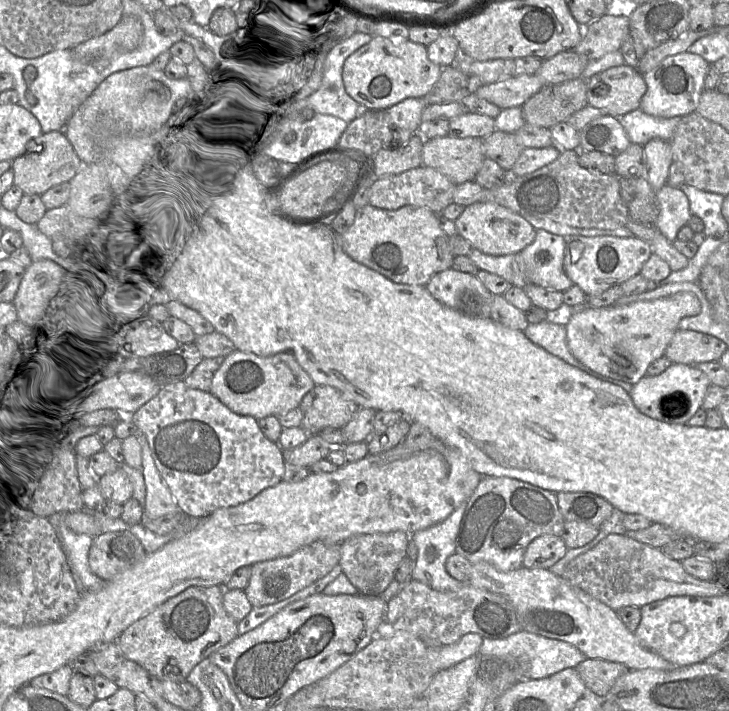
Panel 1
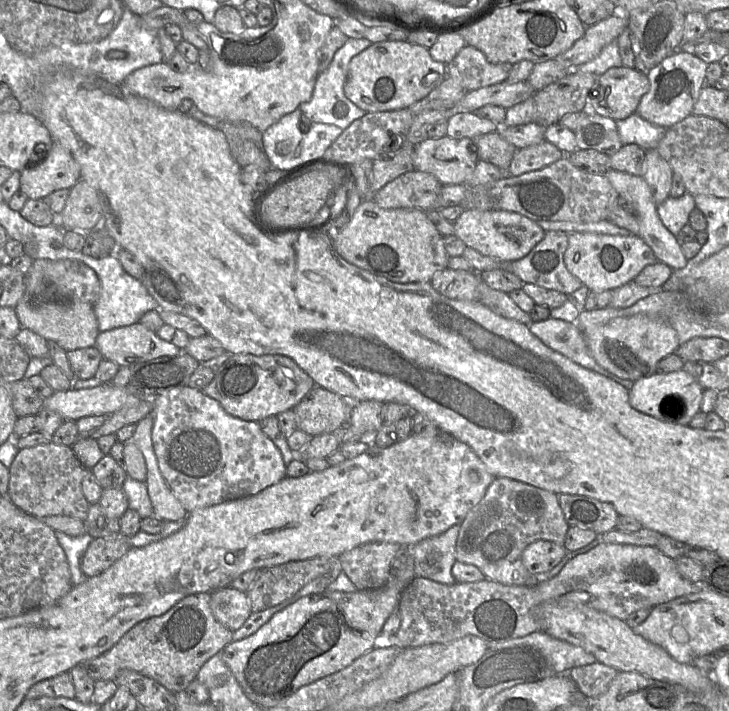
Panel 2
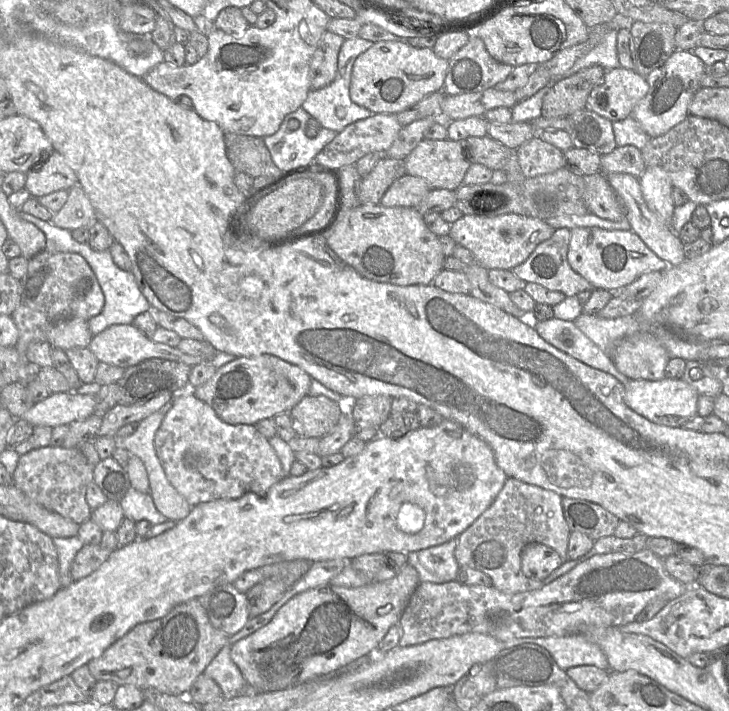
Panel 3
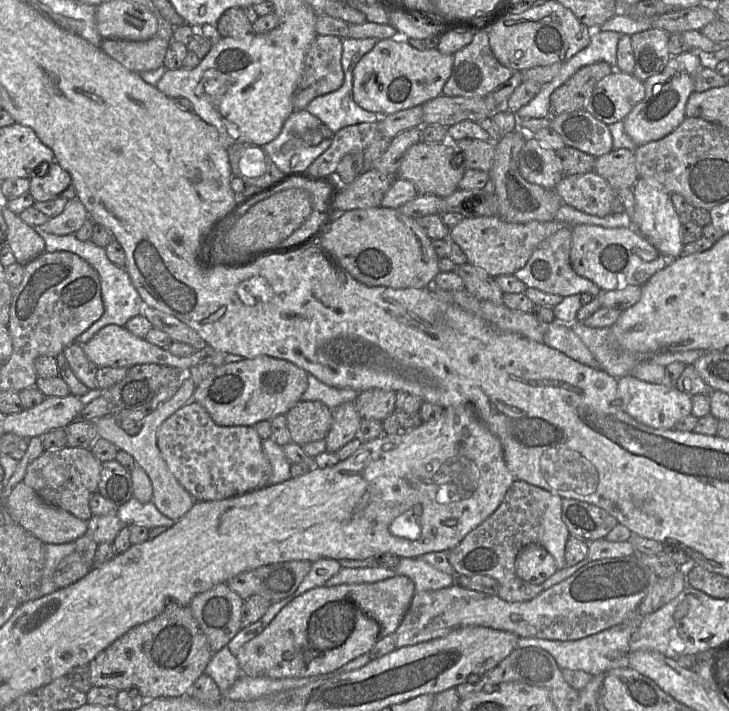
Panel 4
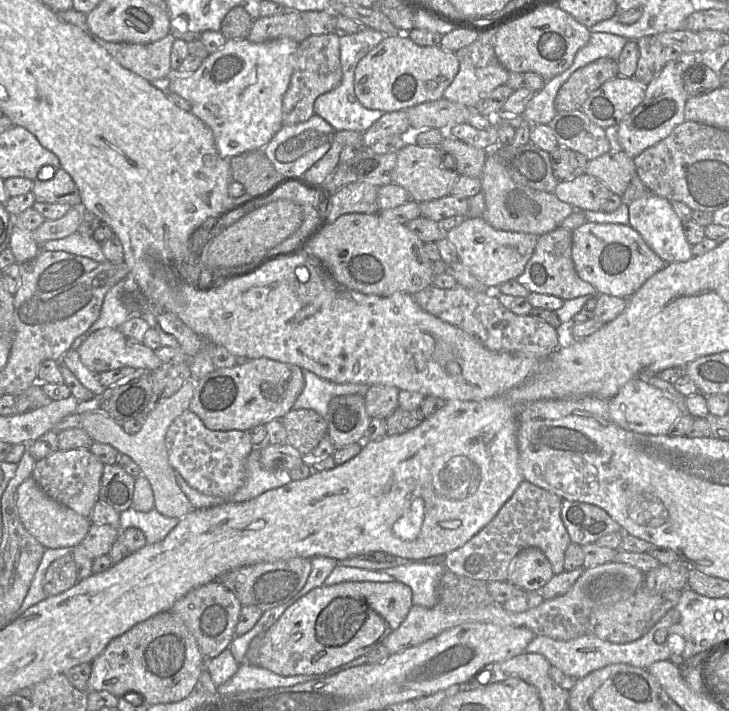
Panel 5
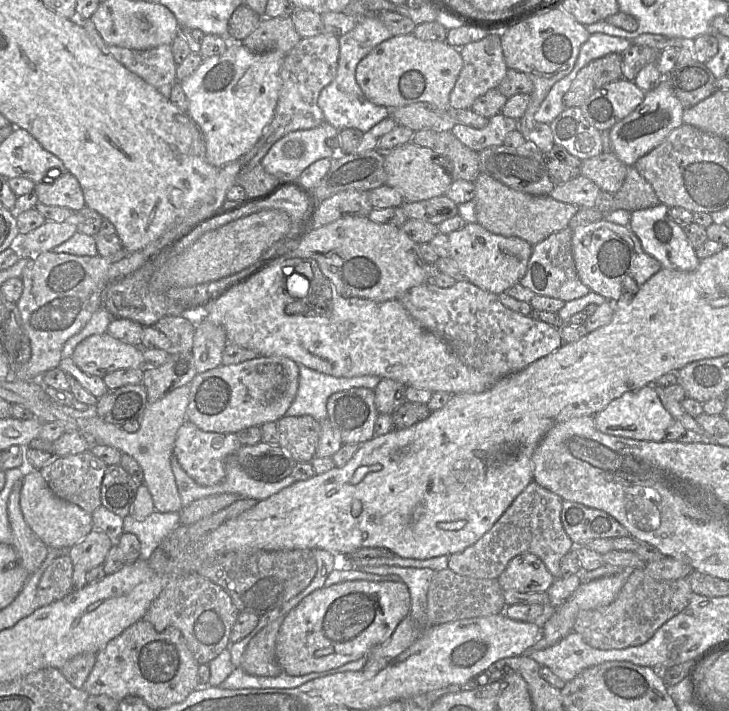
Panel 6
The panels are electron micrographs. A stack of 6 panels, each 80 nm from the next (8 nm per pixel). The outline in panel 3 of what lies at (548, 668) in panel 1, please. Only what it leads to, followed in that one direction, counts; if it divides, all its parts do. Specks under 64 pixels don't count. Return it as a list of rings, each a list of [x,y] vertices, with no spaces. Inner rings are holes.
[[[575,634],[566,637],[527,637],[503,642],[503,648],[522,644],[536,644],[546,649],[555,662],[566,672],[576,666],[596,666],[610,671],[609,663],[602,649],[585,634]]]

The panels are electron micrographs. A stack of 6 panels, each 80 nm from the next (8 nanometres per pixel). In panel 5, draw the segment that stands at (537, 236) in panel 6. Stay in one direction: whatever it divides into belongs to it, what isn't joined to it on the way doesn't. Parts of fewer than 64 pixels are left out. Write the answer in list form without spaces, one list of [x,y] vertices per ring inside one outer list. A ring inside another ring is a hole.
[[[494,148],[488,151],[480,181],[485,199],[482,217],[498,230],[541,236],[559,228],[562,221],[574,211],[571,205],[560,201],[553,192],[533,189],[514,182],[498,162]]]

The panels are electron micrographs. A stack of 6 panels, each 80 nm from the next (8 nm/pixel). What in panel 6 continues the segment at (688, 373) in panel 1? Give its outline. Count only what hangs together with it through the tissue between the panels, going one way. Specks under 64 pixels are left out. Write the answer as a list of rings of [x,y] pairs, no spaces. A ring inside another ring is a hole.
[[[654,385],[626,392],[612,400],[603,410],[594,416],[596,428],[609,435],[642,441],[663,441],[666,429],[674,418],[664,408]]]

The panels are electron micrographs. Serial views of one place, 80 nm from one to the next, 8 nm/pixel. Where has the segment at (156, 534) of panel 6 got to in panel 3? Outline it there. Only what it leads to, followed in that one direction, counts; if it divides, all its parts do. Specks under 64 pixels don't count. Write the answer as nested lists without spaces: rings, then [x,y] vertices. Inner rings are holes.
[[[132,486],[120,501],[125,518],[134,522],[149,521],[152,526],[166,522],[168,519],[155,507],[150,493],[142,493]]]

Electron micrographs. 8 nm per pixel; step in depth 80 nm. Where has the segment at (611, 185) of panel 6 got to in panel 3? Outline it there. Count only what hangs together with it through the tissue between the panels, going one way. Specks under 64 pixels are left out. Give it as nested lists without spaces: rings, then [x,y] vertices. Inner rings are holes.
[[[633,145],[617,146],[612,152],[601,155],[601,173],[627,173],[640,177],[646,165],[641,149]]]

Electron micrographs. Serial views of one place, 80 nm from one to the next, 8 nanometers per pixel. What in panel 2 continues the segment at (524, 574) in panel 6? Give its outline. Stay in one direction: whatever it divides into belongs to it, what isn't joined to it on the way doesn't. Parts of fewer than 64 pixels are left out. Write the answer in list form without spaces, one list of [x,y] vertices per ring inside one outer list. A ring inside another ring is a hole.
[[[537,540],[524,549],[522,563],[533,575],[544,574],[554,568],[566,552],[563,545],[548,540]]]

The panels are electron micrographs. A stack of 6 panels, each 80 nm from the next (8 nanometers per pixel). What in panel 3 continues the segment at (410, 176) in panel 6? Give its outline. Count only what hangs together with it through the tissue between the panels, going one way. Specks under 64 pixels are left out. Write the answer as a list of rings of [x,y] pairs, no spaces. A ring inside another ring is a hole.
[[[448,138],[421,140],[404,162],[406,174],[421,177],[431,189],[451,191],[463,184],[463,178],[472,163],[465,142]]]

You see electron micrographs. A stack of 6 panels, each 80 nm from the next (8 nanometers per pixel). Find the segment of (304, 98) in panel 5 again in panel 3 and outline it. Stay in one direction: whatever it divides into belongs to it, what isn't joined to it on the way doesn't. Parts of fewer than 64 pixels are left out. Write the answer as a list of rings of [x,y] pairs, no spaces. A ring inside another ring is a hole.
[[[325,31],[310,62],[311,90],[329,85],[337,73],[340,48],[345,38],[330,31]]]

